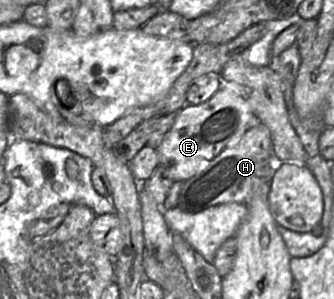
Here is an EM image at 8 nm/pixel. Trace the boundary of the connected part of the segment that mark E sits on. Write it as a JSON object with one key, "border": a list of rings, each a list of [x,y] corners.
{"border":[[[220,84],[218,91],[199,105],[185,104],[171,129],[156,148],[159,165],[164,166],[174,181],[186,181],[199,173],[225,147],[240,138],[252,125],[255,115],[236,87]]]}

